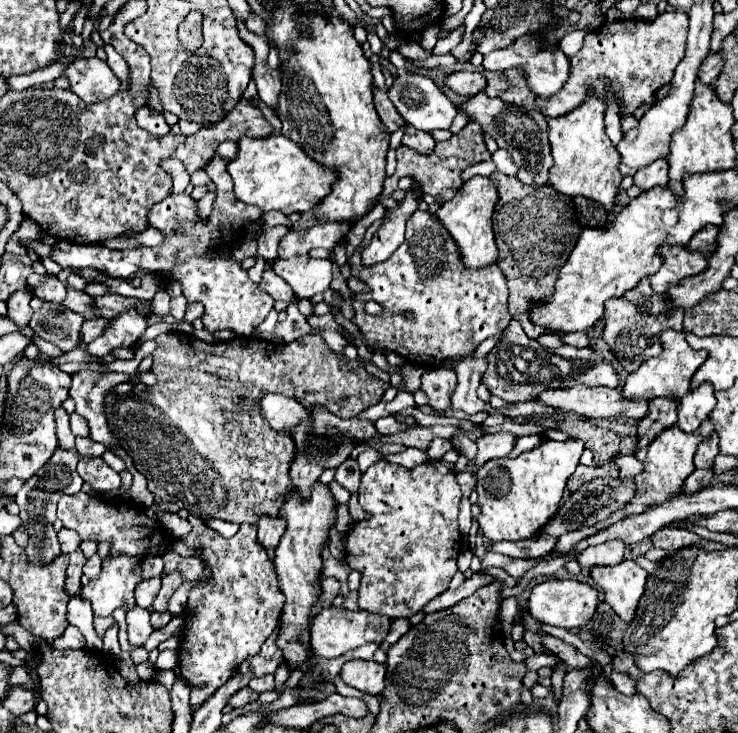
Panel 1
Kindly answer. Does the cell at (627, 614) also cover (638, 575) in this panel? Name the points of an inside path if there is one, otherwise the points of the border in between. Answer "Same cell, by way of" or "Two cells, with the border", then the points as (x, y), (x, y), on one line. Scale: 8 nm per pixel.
Same cell, by way of (629, 595)

